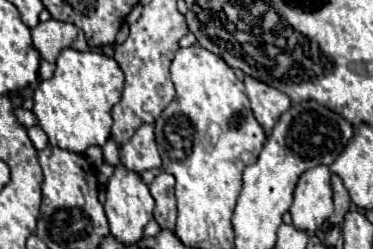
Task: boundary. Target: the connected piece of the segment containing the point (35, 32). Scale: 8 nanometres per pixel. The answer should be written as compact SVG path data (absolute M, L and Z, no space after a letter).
M56 19L38 23L32 29L32 39L34 39L34 47L38 49L40 57L48 63L54 63L62 49L78 49L78 51L90 49L84 39L82 29L78 29L72 23L64 23Z

